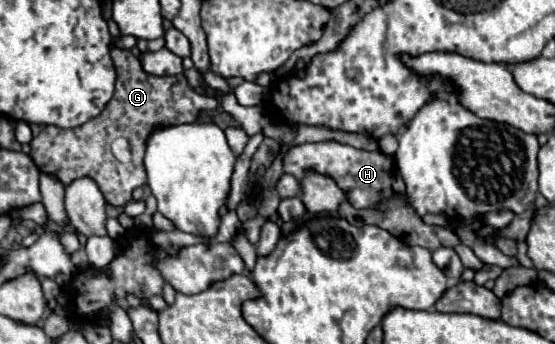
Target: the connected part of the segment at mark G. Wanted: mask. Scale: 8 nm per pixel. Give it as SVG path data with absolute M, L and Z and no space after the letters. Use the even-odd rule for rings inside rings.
M112 48L110 58L116 68L116 90L106 108L100 112L100 116L88 120L86 124L78 128L58 128L58 126L44 126L44 130L32 138L30 142L30 156L40 168L40 172L56 174L56 178L68 186L70 182L78 178L92 178L100 192L104 194L106 202L122 208L132 200L132 192L138 186L146 184L146 172L144 172L144 152L146 152L146 140L150 132L164 126L176 126L176 124L192 124L198 120L198 114L202 110L214 110L218 106L214 96L198 94L190 88L184 74L176 76L154 76L142 70L140 58L130 50ZM194 100L194 114L188 108L188 102ZM116 138L126 138L132 148L132 160L128 164L122 164L114 158L110 144Z

